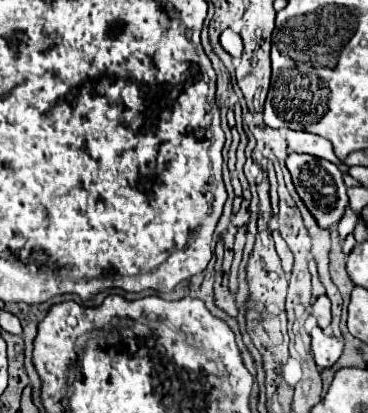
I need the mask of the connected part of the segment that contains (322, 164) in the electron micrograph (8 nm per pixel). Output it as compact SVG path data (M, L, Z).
M290 154L288 160L286 160L286 166L292 174L296 192L300 194L300 198L304 200L308 210L314 214L318 224L322 228L332 228L342 218L344 208L348 204L346 186L344 186L340 168L336 164L324 160L324 158L316 158L316 156L310 156L310 154Z

